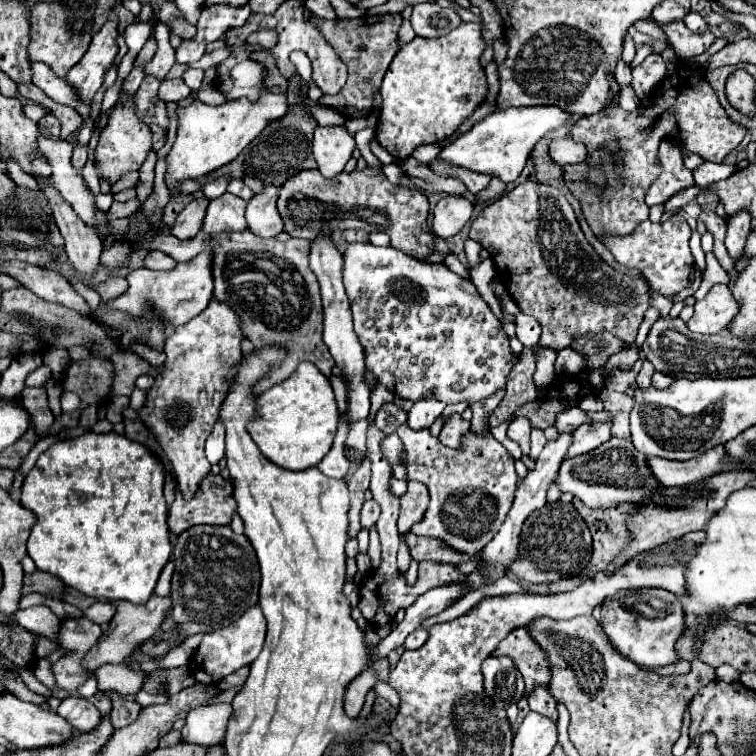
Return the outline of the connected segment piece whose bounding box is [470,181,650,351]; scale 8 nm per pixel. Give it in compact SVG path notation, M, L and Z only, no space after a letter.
M536 181L516 185L498 201L482 209L482 213L474 219L470 227L470 239L480 241L482 247L490 253L496 267L496 277L500 277L502 285L516 301L518 309L524 315L534 317L542 325L542 335L538 341L540 347L560 351L568 347L568 341L572 341L570 333L602 331L616 333L616 337L624 339L626 345L634 343L642 317L650 307L650 285L642 275L616 271L600 259L594 247L586 241L570 203L558 189Z

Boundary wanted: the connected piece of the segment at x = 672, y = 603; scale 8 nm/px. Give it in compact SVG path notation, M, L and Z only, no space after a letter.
M664 589L618 591L602 603L602 629L610 645L640 667L664 667L678 661L674 643L684 627L684 613L678 597Z

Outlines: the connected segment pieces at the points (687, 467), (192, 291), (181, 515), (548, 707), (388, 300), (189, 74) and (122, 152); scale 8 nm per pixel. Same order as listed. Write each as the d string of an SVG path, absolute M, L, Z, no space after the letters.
M720 445L716 449L708 449L706 453L702 453L692 461L668 461L662 457L648 455L646 463L660 485L690 485L692 481L702 481L712 473L732 471L734 467L724 465L722 457L724 457L724 447Z
M202 253L200 257L188 261L188 263L178 263L172 271L150 271L150 269L136 269L132 271L126 279L130 283L128 291L106 305L110 309L124 311L132 317L144 317L148 311L154 311L170 329L176 329L178 325L190 321L202 309L210 303L212 297L212 257L210 253Z
M208 473L196 495L192 499L184 499L180 495L180 491L176 489L176 499L174 503L170 505L170 513L168 513L168 527L172 533L182 533L186 531L188 527L192 525L198 525L198 523L204 523L204 525L230 525L232 521L232 515L236 513L236 501L234 501L234 483L232 479L224 479L222 475L214 475L214 473Z
M536 689L536 693L532 693L532 697L528 697L528 705L532 711L536 711L552 721L558 719L556 703L552 701L552 695L548 693L548 689Z
M350 243L344 249L344 287L354 315L354 331L364 347L366 367L394 395L416 401L424 393L436 393L444 403L482 401L506 387L512 369L508 335L498 317L484 303L472 281L452 273L446 265L408 257L394 247Z
M188 68L183 75L183 80L186 85L192 90L197 91L200 88L205 76L205 72L199 68Z
M128 97L124 107L116 105L114 113L110 115L108 127L100 133L100 141L96 147L96 169L98 169L98 179L104 179L108 183L116 183L122 179L128 171L138 171L142 163L146 161L146 155L152 149L152 133L150 129L138 121L134 113L134 97Z

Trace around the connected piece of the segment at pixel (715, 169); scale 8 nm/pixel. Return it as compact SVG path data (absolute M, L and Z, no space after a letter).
M706 161L706 163L698 165L692 173L694 173L694 181L696 181L698 187L708 187L708 185L720 181L720 179L730 177L734 171L736 171L736 167L732 167L732 165L726 165L726 163L710 163L710 161Z

